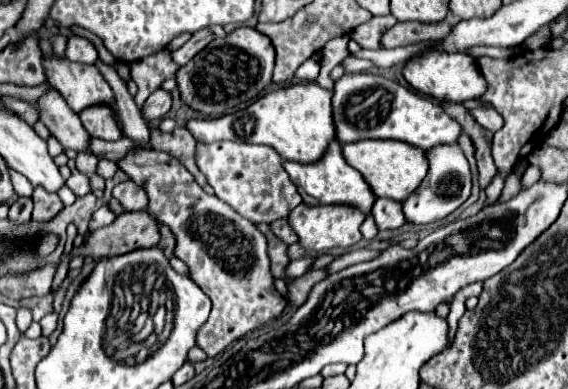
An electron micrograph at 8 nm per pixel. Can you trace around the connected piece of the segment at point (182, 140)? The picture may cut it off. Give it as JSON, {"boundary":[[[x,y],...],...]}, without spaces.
{"boundary":[[[177,128],[177,134],[161,134],[159,130],[153,130],[151,132],[151,148],[167,152],[167,154],[175,156],[177,160],[181,160],[181,164],[195,176],[199,186],[203,190],[207,190],[209,194],[213,194],[209,182],[205,180],[205,176],[199,172],[199,168],[195,164],[195,140],[187,128]]]}

